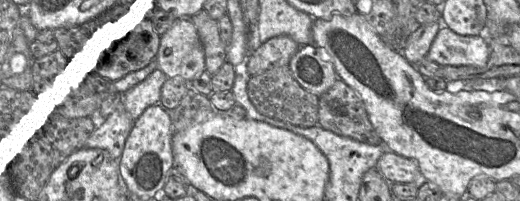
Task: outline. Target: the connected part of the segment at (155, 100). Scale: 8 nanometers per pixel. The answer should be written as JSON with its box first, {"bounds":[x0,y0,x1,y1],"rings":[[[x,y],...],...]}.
{"bounds":[122,67,165,120],"rings":[[[156,67],[123,94],[122,108],[130,119],[134,120],[146,108],[159,104],[159,92],[165,78],[164,73]]]}

